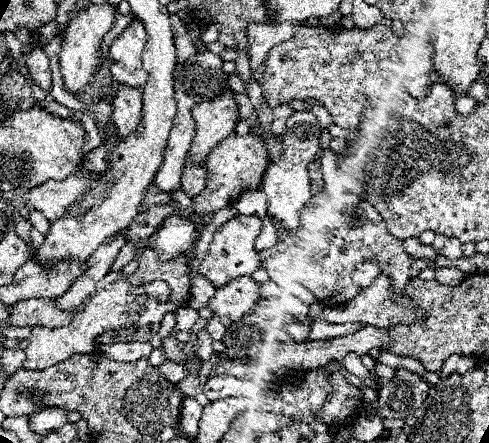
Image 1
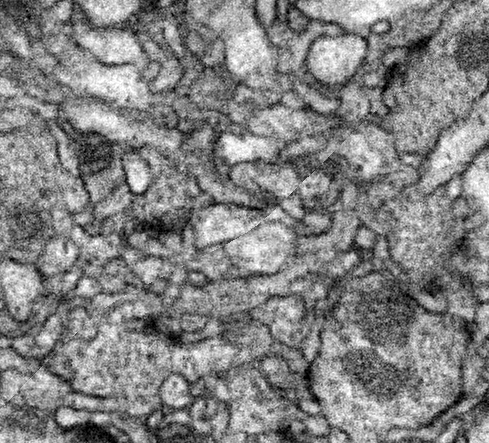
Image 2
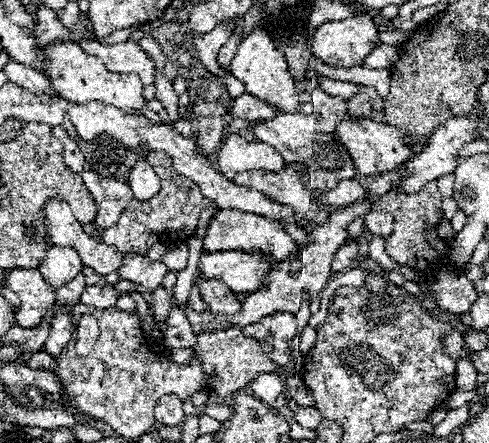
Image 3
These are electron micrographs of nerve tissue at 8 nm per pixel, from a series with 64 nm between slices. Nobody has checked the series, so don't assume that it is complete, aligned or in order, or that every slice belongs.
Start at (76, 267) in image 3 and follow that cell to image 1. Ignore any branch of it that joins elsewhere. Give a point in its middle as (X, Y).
(175, 373)

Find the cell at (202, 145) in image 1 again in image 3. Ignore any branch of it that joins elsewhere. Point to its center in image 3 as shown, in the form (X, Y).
(377, 148)

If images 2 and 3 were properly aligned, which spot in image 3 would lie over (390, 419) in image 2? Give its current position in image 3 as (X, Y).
(385, 411)

